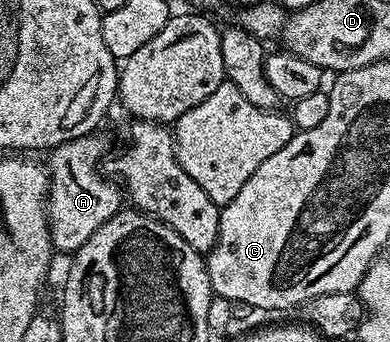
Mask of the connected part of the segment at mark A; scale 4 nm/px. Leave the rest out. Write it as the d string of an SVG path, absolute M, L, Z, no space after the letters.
M91 133L61 143L49 152L48 174L50 177L50 194L48 196L48 214L50 217L50 239L55 252L73 253L124 207L124 191L113 178L105 179L98 175L98 158L106 151L106 143L101 134Z

